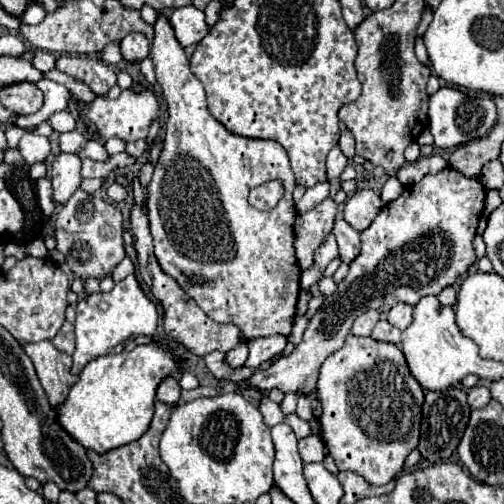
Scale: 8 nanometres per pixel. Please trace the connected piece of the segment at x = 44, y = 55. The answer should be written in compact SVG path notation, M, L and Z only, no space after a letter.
M36 50L36 60L32 60L36 64L36 68L40 68L42 72L50 72L56 68L56 56L44 50Z

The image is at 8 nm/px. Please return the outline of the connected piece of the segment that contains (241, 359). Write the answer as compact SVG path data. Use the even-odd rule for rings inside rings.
M240 344L240 346L236 346L234 350L230 350L230 352L226 354L228 364L230 364L230 366L234 366L234 368L244 366L246 358L248 358L248 346L246 346L246 344Z

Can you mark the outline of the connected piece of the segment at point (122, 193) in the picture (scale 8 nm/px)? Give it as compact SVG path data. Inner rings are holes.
M112 182L112 184L106 188L106 196L108 196L110 200L114 200L114 202L122 202L122 200L126 200L128 190L126 190L122 184Z

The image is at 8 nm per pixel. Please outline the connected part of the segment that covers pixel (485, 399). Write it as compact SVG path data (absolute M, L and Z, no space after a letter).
M478 384L468 390L468 406L470 408L484 408L492 400L490 390L484 384Z

